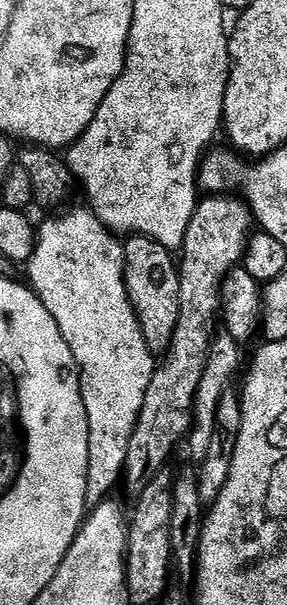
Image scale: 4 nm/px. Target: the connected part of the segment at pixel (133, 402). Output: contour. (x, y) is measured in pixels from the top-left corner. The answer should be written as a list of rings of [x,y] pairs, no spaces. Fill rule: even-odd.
[[[86,205],[75,207],[72,211],[67,211],[64,215],[55,215],[52,219],[47,219],[37,227],[35,236],[35,248],[31,254],[29,262],[26,264],[29,286],[38,299],[45,305],[45,309],[49,309],[49,313],[53,317],[53,321],[57,321],[57,329],[61,329],[61,333],[65,337],[65,341],[69,345],[69,349],[75,358],[75,365],[79,373],[79,384],[81,385],[81,397],[85,401],[85,417],[89,417],[89,469],[87,470],[87,505],[88,508],[95,507],[103,502],[112,494],[111,490],[115,486],[120,486],[123,478],[123,466],[125,465],[125,457],[129,453],[129,441],[133,441],[133,429],[137,425],[137,417],[141,413],[141,405],[145,403],[145,389],[149,389],[149,381],[153,377],[157,366],[156,356],[149,349],[149,345],[145,341],[145,337],[141,333],[141,325],[139,324],[139,315],[135,311],[135,307],[129,302],[129,293],[125,285],[125,277],[123,276],[123,243],[104,225],[99,216]]]

